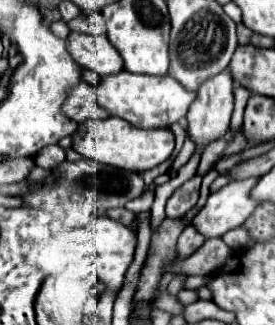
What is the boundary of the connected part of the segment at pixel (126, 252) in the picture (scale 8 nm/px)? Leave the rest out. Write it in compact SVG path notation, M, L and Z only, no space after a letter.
M97 217L87 227L75 229L71 233L61 233L59 237L53 237L45 243L35 245L27 257L27 263L35 265L37 269L41 269L45 273L61 273L69 267L81 269L83 273L95 271L97 277L109 289L115 291L123 283L125 273L127 273L129 265L133 263L135 247L137 247L137 235L133 233L133 229L129 229L127 225L123 225L119 221L113 221L109 217Z

